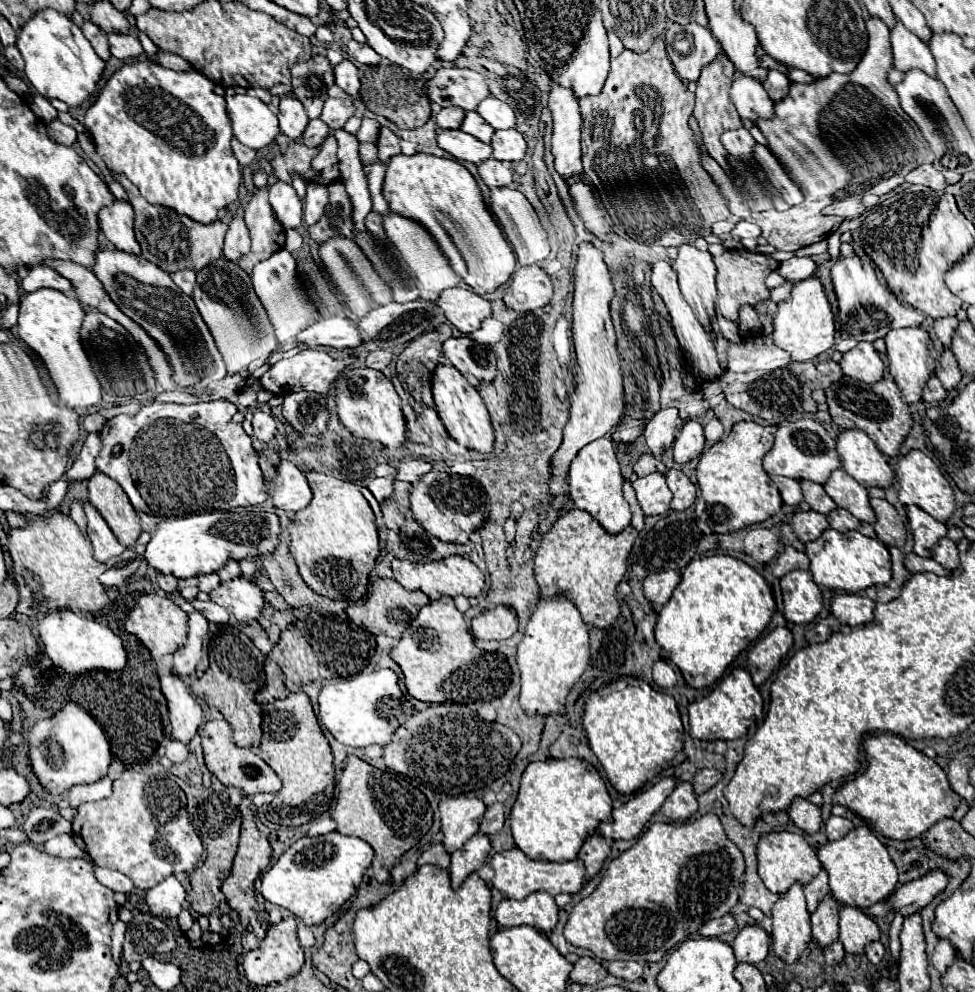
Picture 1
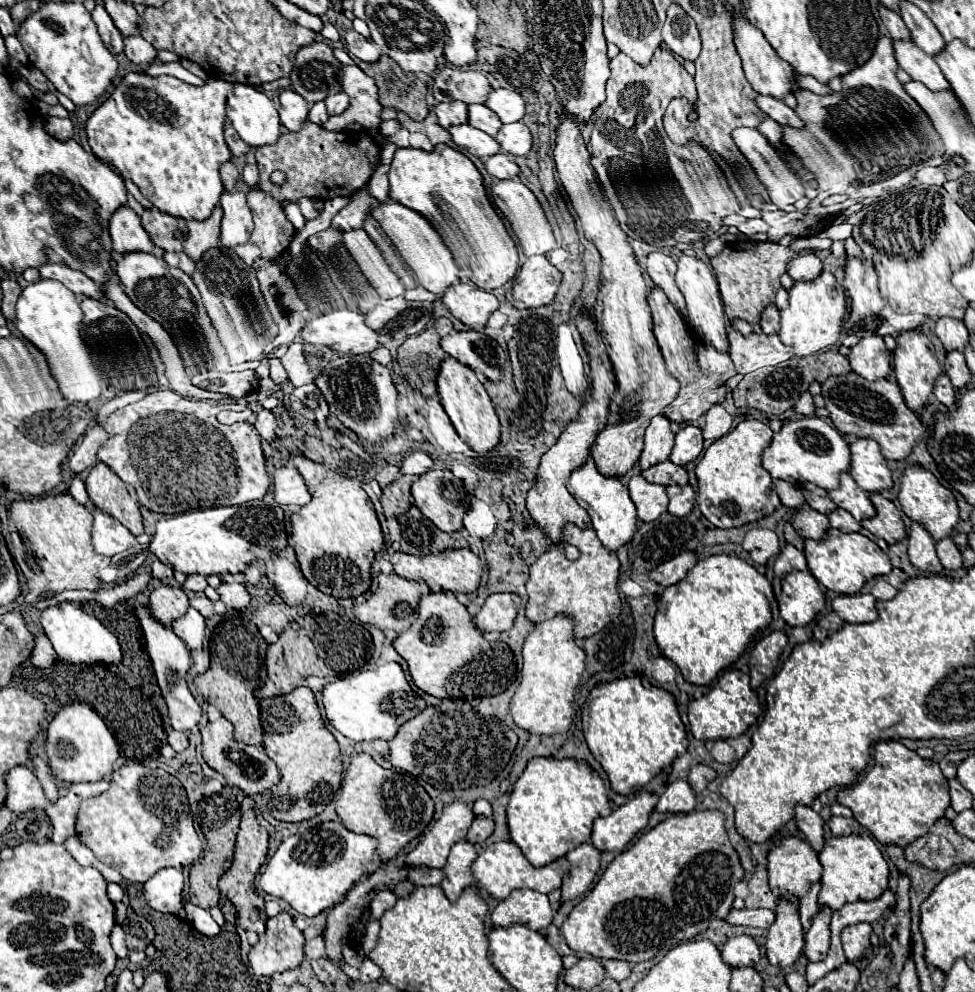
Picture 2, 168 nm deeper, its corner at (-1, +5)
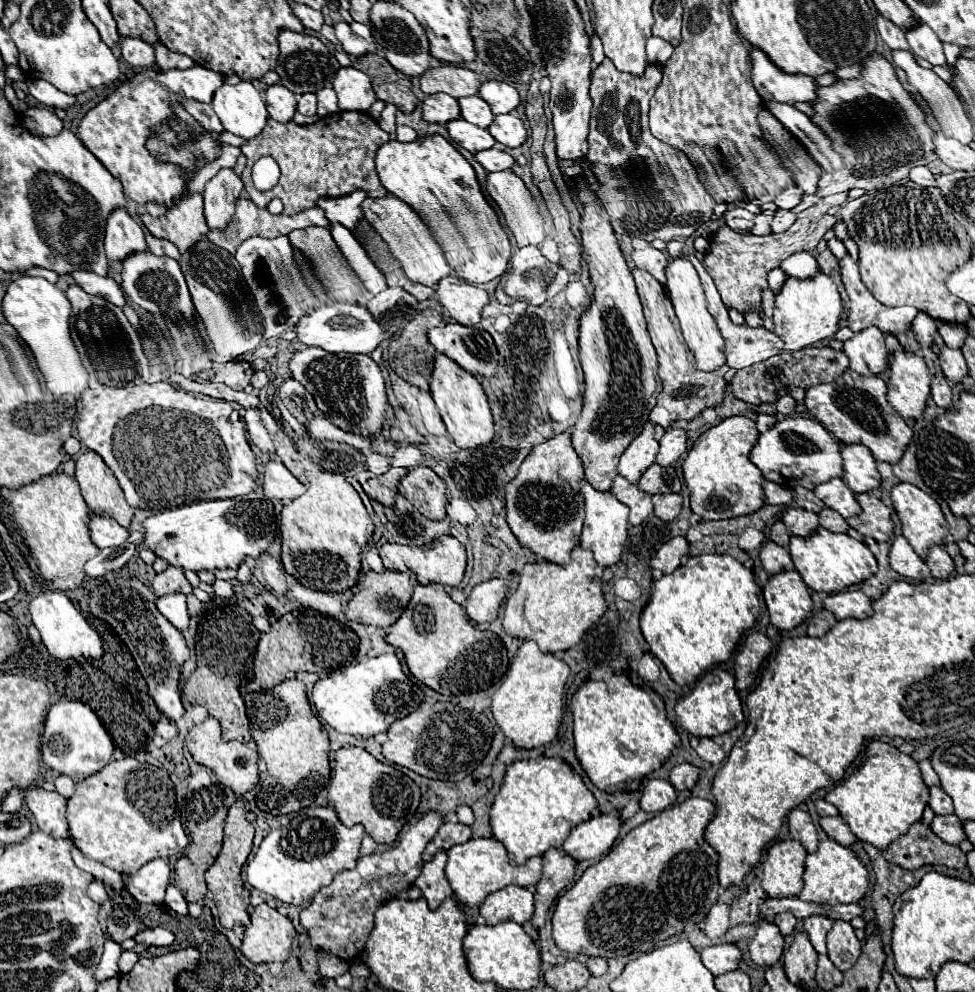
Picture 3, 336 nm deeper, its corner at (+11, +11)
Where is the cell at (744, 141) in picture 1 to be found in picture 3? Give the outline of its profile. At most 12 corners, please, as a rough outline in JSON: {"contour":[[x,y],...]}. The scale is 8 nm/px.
{"contour":[[786,188],[774,198],[778,208],[794,208],[800,204],[802,190]]}

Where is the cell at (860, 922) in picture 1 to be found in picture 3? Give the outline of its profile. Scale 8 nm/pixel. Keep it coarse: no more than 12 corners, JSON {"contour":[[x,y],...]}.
{"contour":[[836,920],[828,932],[828,958],[842,972],[860,956],[850,922]]}

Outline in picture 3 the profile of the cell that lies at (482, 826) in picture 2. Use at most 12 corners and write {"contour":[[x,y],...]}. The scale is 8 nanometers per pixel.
{"contour":[[446,822],[426,848],[426,860],[472,838],[472,828]]}

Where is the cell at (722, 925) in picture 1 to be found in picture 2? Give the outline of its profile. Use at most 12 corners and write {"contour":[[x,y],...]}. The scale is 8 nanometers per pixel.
{"contour":[[732,910],[726,922],[770,928],[774,910]]}

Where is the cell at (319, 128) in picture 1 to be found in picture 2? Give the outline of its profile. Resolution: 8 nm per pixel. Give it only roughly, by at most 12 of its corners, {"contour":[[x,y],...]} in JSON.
{"contour":[[324,102],[310,108],[308,120],[324,124],[328,120]]}

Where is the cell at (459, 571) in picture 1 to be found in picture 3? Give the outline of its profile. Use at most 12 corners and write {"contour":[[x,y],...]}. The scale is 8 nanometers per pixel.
{"contour":[[454,536],[426,546],[384,544],[388,570],[420,584],[458,586],[466,548]]}

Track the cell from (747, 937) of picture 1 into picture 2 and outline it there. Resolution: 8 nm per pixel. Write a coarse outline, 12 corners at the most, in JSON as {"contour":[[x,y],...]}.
{"contour":[[734,936],[720,954],[730,968],[754,966],[760,952],[752,936]]}

